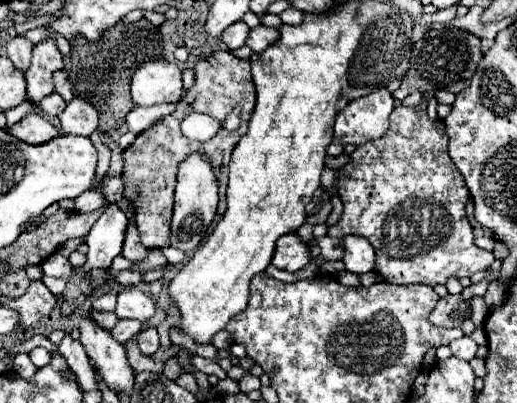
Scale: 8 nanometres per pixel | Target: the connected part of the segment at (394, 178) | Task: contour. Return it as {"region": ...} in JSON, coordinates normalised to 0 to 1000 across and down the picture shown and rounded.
{"region":[[[824,253],[801,268],[762,268],[750,328],[731,347],[696,357],[677,382],[673,407],[654,422],[650,467],[665,501],[665,526],[658,546],[634,566],[634,586],[708,586],[727,625],[723,670],[754,705],[863,705],[870,690],[913,690],[921,675],[940,675],[959,645],[952,625],[917,605],[913,561],[897,526],[905,467],[867,387],[867,337],[859,328],[859,308],[828,298]]]}

